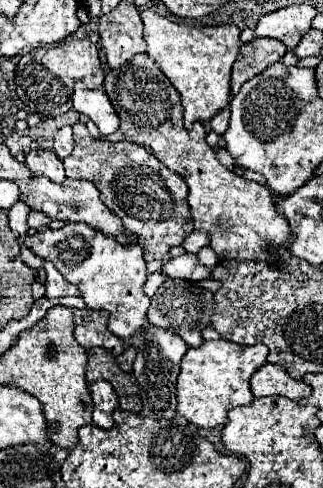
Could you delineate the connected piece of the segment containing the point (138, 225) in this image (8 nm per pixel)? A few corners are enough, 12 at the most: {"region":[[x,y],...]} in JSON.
{"region":[[73,124],[67,178],[161,260],[193,232],[185,180],[149,148]]}

